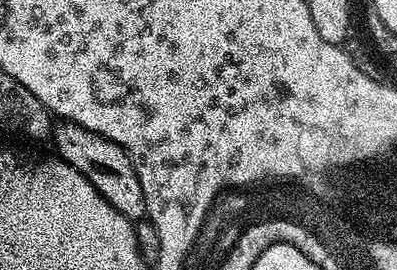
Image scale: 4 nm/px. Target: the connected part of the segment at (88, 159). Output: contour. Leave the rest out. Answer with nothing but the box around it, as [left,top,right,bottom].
[51,120,146,219]

